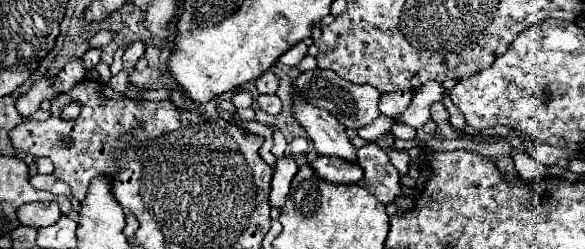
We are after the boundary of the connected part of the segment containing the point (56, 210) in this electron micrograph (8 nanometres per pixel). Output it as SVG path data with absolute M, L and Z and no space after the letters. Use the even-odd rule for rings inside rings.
M54 201L22 205L18 209L18 215L20 215L22 225L32 225L32 227L48 227L48 225L54 225L62 217L60 207Z

